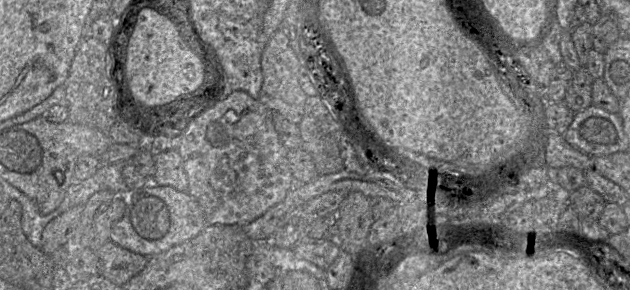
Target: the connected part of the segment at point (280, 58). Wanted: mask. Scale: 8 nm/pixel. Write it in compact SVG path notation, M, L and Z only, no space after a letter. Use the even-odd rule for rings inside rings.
M278 29L267 42L261 57L263 83L259 101L273 112L283 115L288 121L299 125L305 114L308 96L299 83L299 70L305 66L292 47L284 30Z

